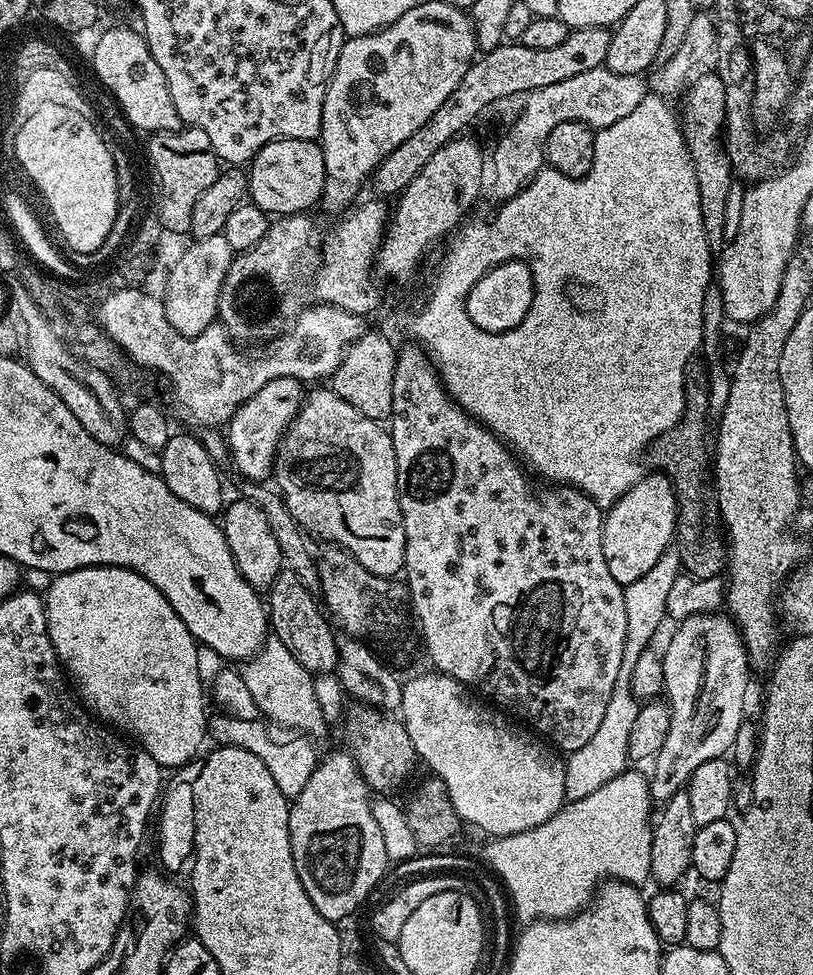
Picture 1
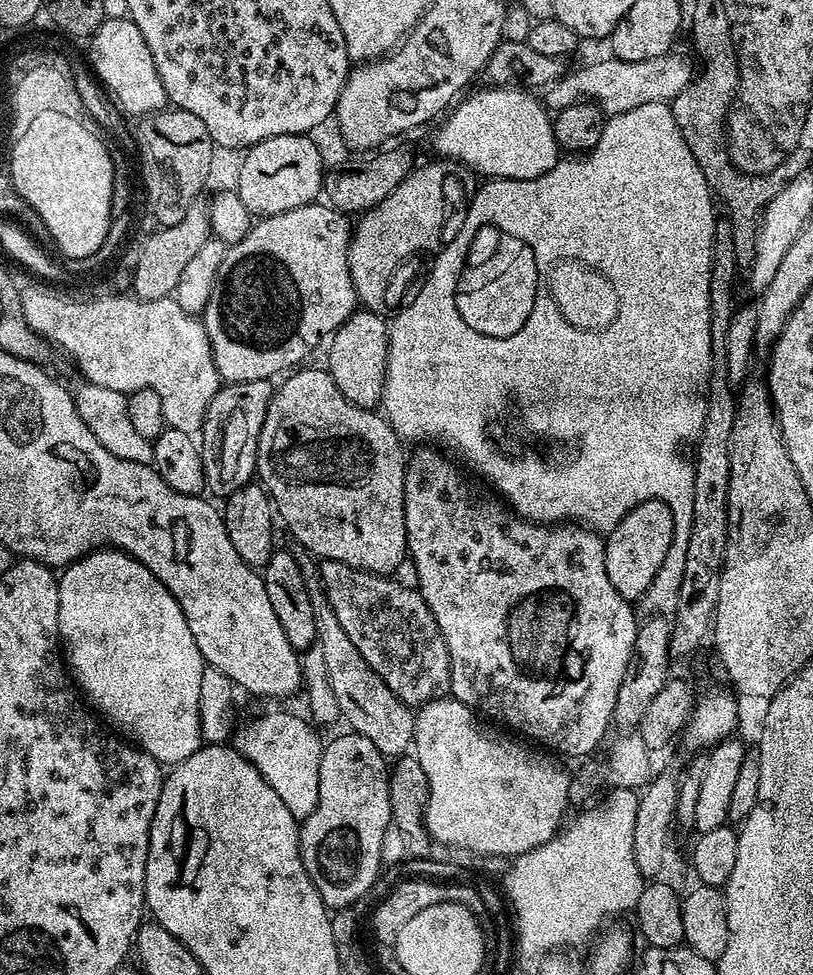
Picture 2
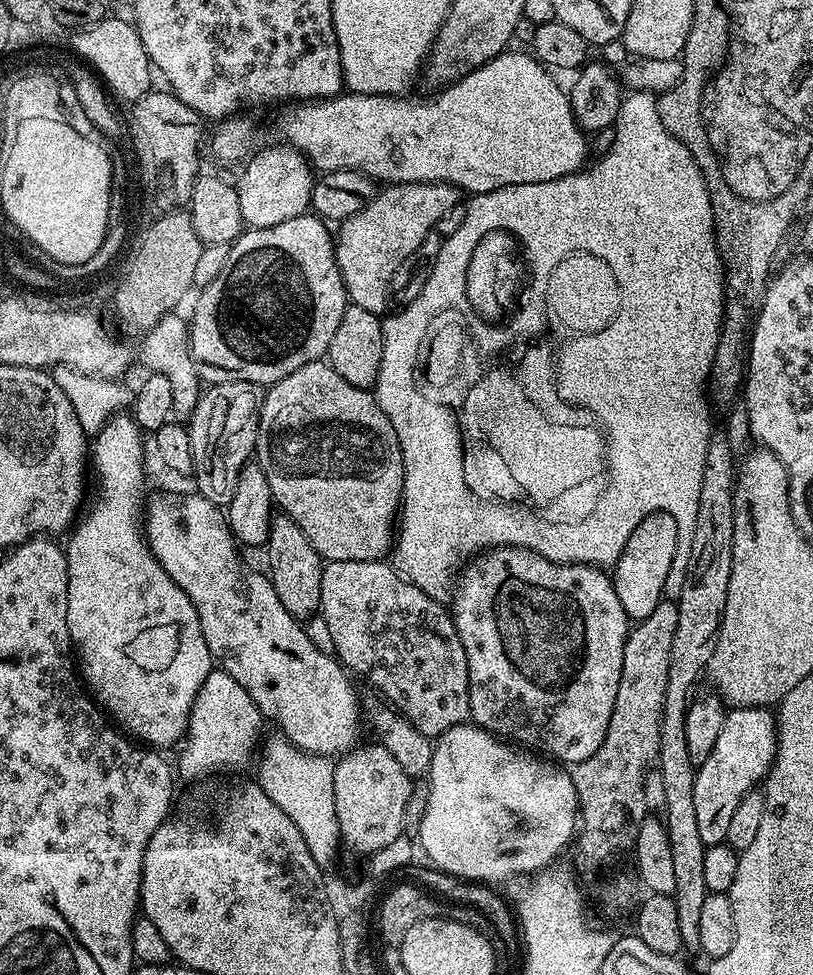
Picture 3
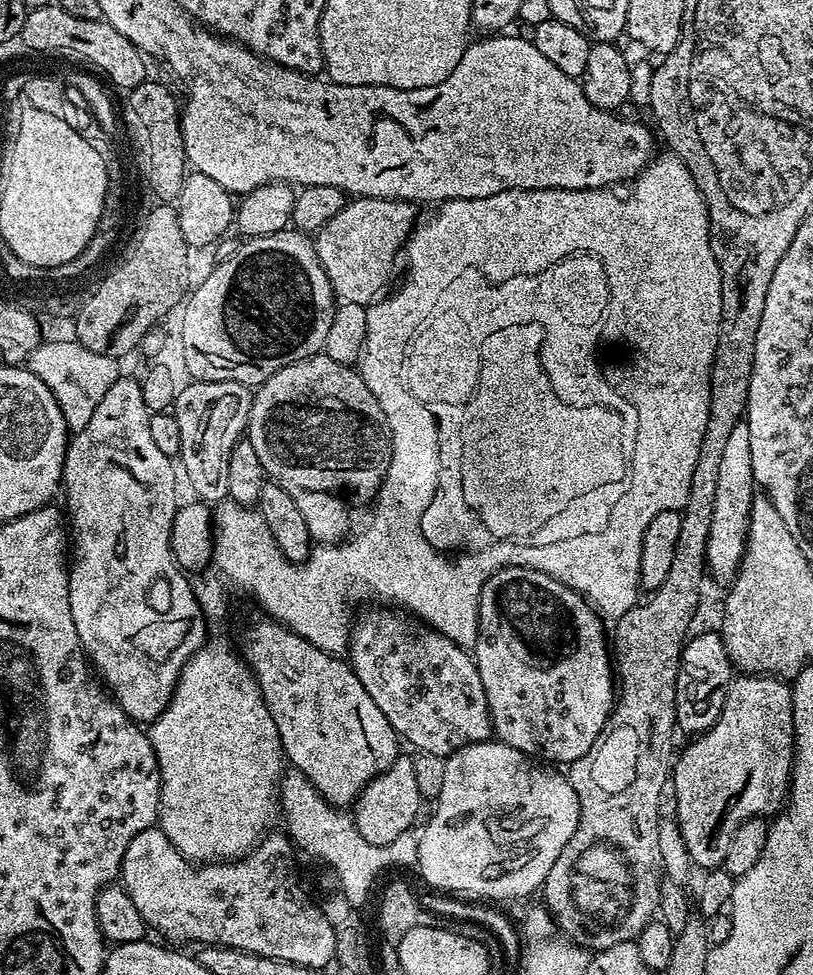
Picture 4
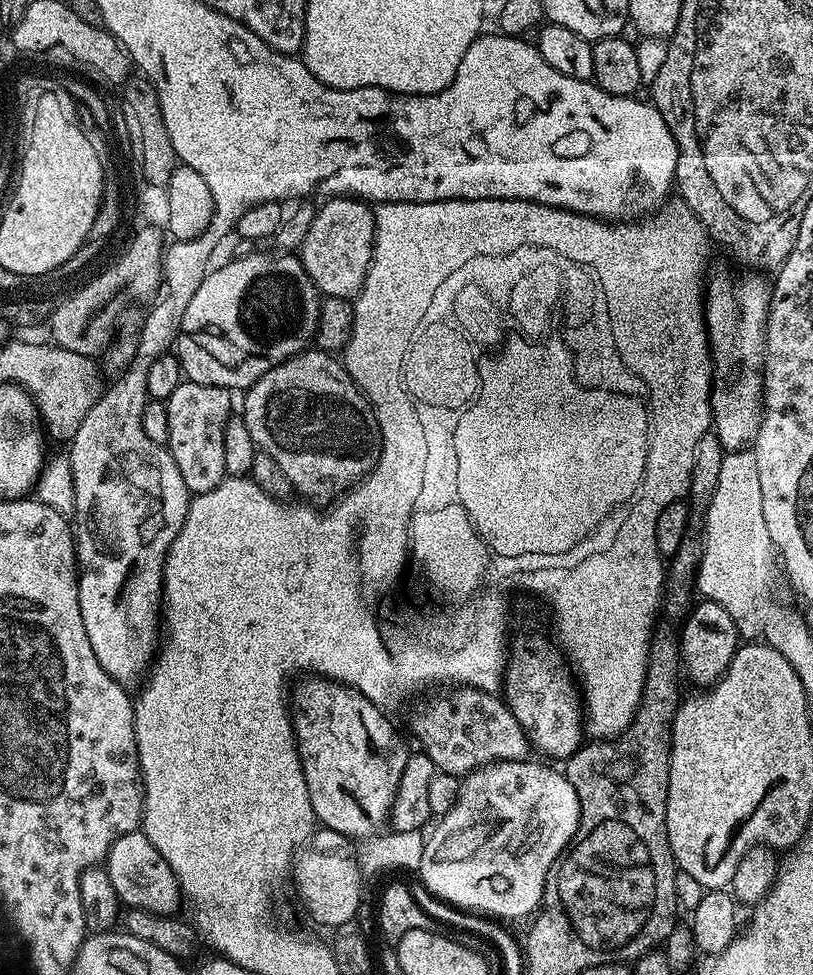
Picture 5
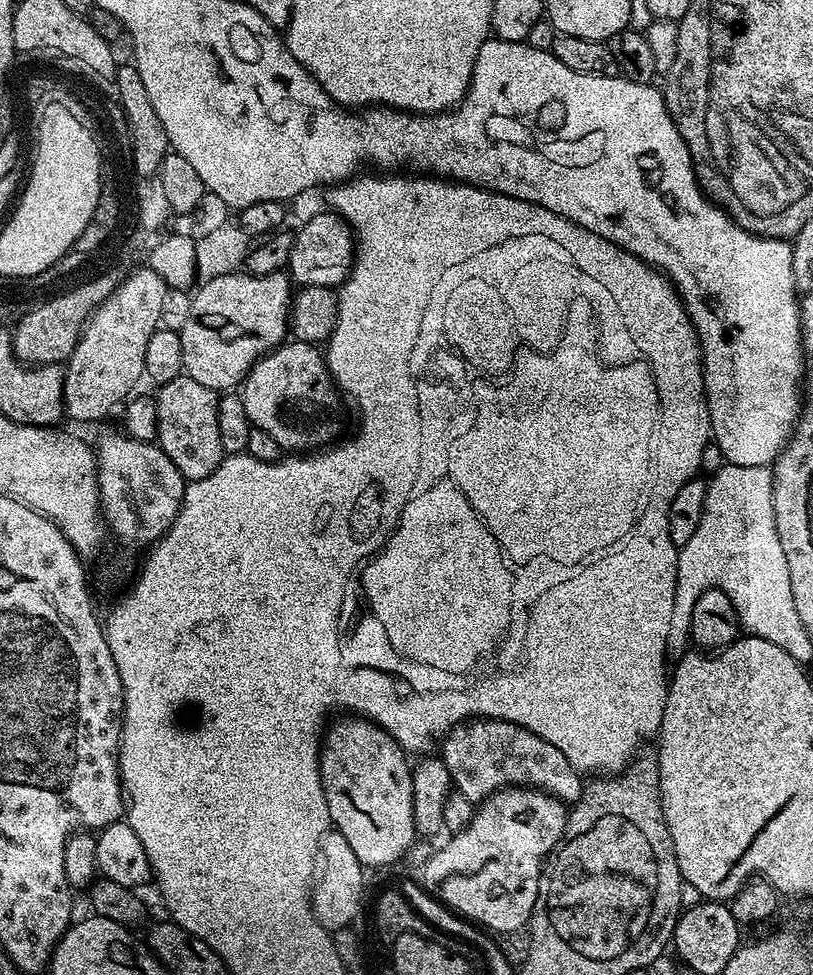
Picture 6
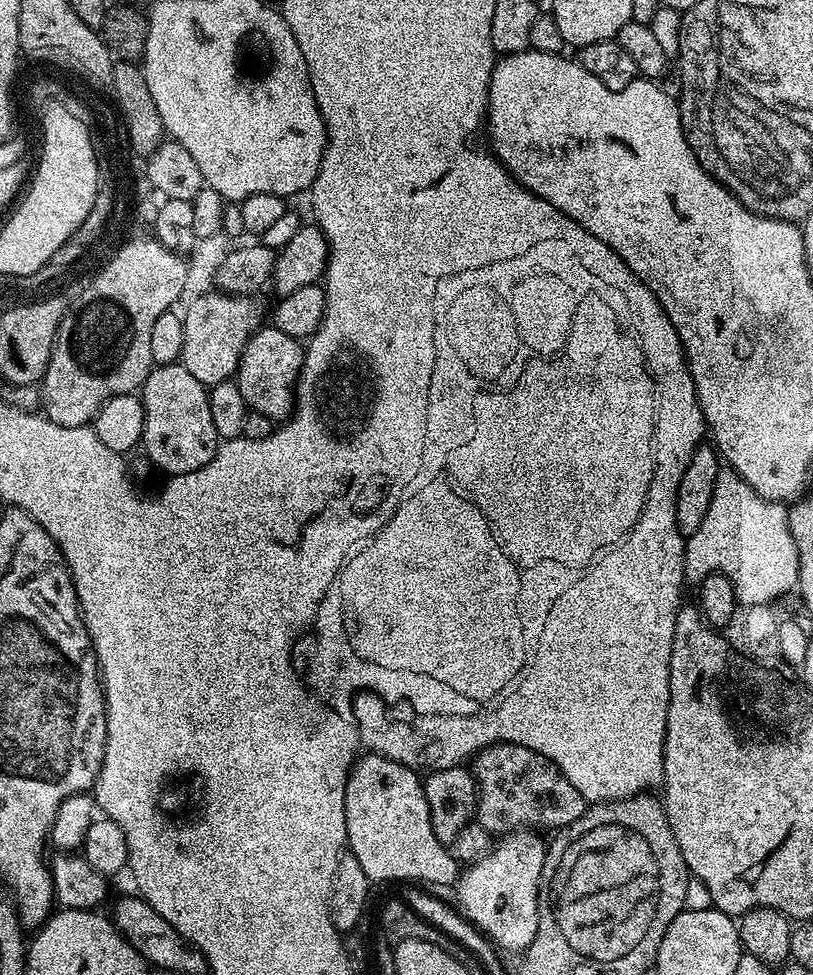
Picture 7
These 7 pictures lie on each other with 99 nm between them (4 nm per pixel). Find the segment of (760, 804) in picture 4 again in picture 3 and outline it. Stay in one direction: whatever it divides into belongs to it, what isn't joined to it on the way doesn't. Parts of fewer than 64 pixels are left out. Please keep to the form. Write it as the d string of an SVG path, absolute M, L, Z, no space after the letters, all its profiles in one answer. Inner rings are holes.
M736 706L724 717L722 734L714 742L710 756L695 769L694 815L698 818L698 838L705 846L723 844L730 830L730 818L738 810L738 802L767 777L776 759L776 729L778 720L767 707Z

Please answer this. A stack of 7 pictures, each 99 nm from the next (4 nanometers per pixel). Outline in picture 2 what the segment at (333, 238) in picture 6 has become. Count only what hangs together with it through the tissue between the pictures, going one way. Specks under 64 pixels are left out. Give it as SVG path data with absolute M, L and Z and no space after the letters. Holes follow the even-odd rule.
M447 158L435 159L421 168L420 165L413 167L412 173L401 182L398 190L394 190L394 194L382 198L378 206L363 213L357 219L360 220L357 224L355 221L354 231L348 241L348 269L356 299L367 311L385 311L392 275L403 260L410 259L415 252L424 252L432 247L435 249L441 243L440 231L444 228L448 192L477 187L477 177L463 164Z

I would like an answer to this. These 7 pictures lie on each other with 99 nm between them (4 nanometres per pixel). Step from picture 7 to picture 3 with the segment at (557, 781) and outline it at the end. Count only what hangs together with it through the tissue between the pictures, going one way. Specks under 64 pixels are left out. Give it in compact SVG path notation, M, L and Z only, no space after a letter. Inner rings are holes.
M383 559L329 560L320 570L318 610L330 630L340 663L357 677L365 676L391 707L429 738L438 738L448 728L465 723L472 711L466 650L458 638L455 619L444 607L441 601L405 580Z

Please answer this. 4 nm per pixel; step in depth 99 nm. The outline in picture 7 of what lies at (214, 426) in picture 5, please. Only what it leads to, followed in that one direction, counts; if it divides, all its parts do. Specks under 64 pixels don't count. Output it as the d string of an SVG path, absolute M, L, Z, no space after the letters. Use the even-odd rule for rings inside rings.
M182 362L153 367L139 397L144 404L142 449L154 467L161 468L168 476L177 476L202 470L214 458L221 438L210 418L208 388Z

